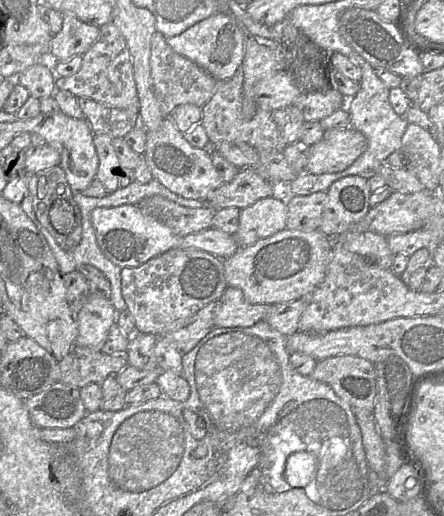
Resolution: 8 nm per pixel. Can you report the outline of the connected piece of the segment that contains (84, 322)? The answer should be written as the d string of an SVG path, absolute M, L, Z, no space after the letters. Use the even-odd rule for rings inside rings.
M90 293L76 315L78 326L76 345L101 351L118 313L109 299Z

